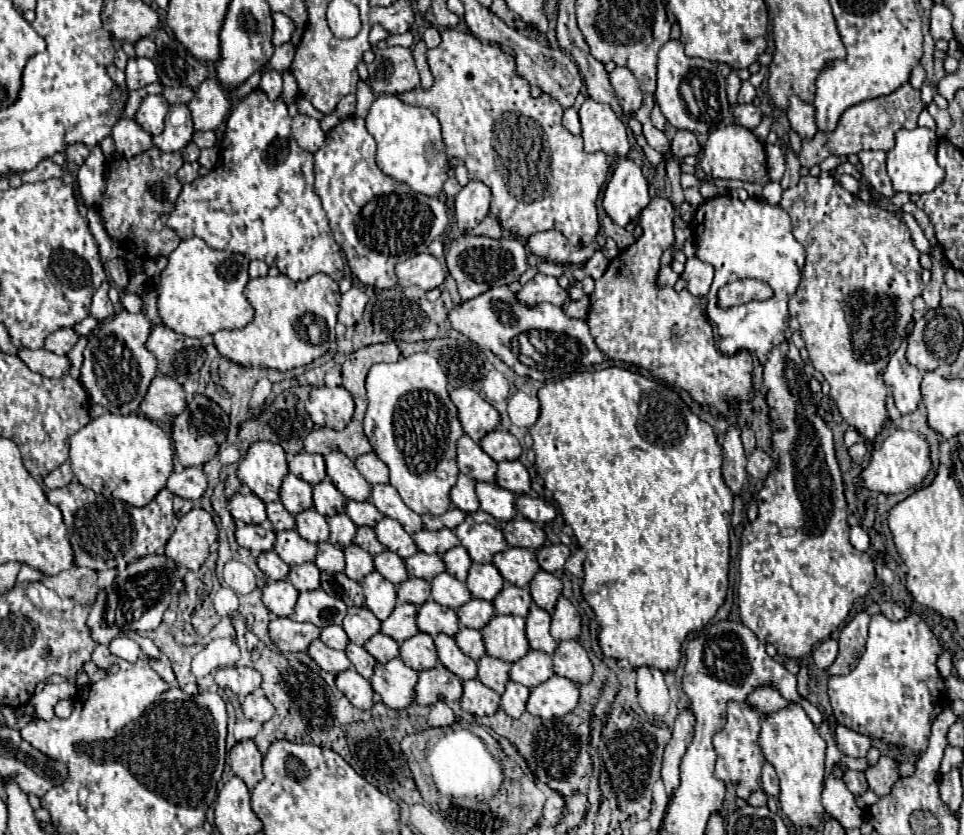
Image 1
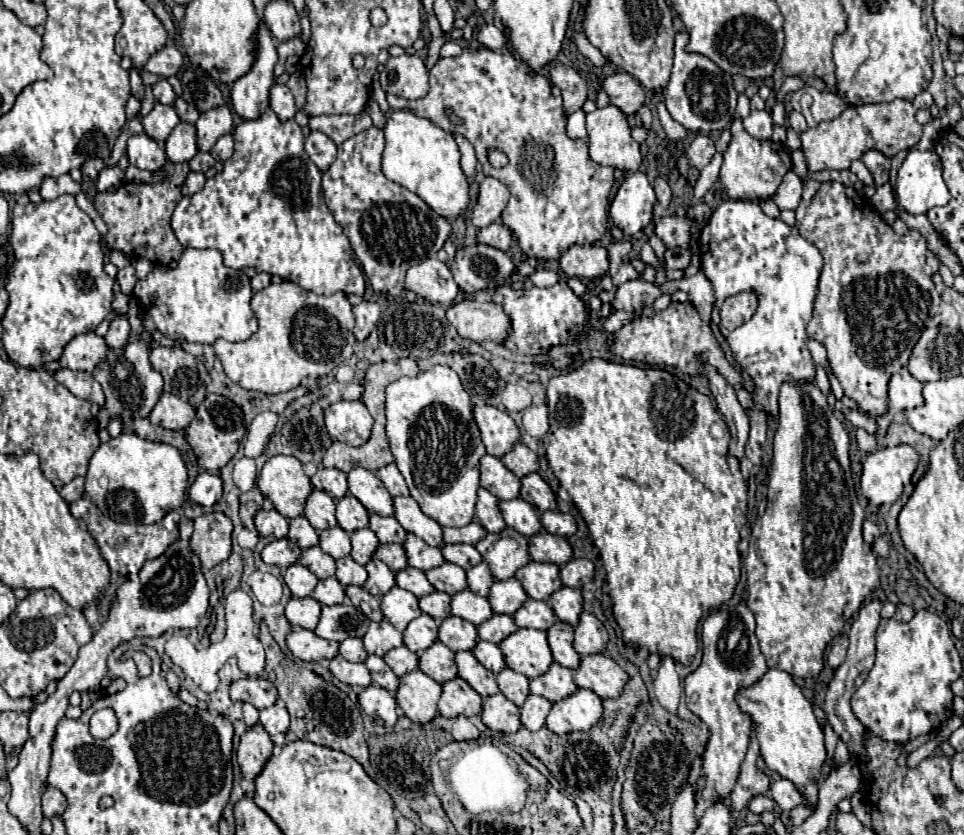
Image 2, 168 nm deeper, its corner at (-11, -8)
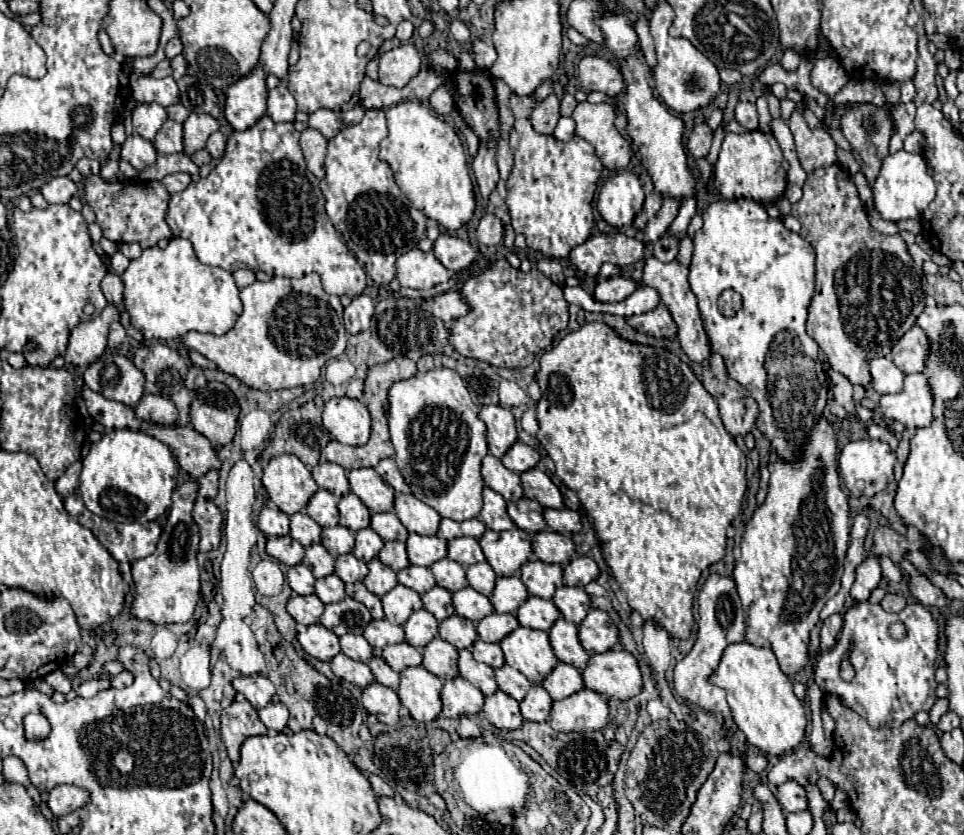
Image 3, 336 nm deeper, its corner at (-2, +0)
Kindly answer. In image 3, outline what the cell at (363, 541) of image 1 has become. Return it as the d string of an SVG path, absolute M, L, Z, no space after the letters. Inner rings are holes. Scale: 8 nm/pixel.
M385 542L383 550L379 552L379 560L387 566L391 566L395 572L403 570L409 566L409 560L407 560L407 550L405 550L405 544L403 542Z

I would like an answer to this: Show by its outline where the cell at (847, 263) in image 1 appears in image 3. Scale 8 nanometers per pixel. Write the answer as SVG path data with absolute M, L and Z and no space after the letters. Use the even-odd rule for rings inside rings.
M833 164L829 168L817 168L813 174L807 176L807 182L803 186L803 198L793 204L791 214L801 222L801 238L807 240L817 254L817 288L809 306L807 334L825 352L833 370L845 374L853 384L869 386L871 374L867 368L867 360L887 356L895 342L915 324L919 314L919 306L913 302L913 258L907 252L907 244L899 234L885 236L885 240L877 238L877 232L873 232L865 216L851 176L839 164ZM847 264L849 272L841 272Z

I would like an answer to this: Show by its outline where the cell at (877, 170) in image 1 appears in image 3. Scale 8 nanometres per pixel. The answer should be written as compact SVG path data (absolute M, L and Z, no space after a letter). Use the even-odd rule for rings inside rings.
M859 104L859 106L845 106L841 114L841 130L845 130L845 138L853 148L861 164L861 172L871 182L881 170L883 158L889 154L889 138L893 134L893 118L887 108L879 108L875 104Z

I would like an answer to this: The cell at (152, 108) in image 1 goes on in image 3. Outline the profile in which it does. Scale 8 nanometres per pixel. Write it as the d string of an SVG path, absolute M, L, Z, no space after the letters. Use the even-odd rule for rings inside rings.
M139 104L133 110L133 128L141 138L153 140L161 124L167 120L167 112L159 104Z

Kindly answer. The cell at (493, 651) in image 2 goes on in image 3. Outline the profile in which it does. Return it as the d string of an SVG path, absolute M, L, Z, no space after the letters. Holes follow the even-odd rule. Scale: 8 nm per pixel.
M477 640L473 644L471 652L473 652L473 658L477 662L485 662L491 668L501 668L505 664L505 658L503 658L503 652L501 652L499 644L487 644L483 640Z

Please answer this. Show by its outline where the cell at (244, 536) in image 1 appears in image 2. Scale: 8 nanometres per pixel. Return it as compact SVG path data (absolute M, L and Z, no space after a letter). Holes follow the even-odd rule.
M280 538L280 540L268 542L268 544L264 546L264 550L262 550L260 556L262 556L262 560L264 560L266 564L276 564L276 566L286 568L286 566L298 562L300 554L302 554L300 546L292 544L292 542L286 540L286 538Z

